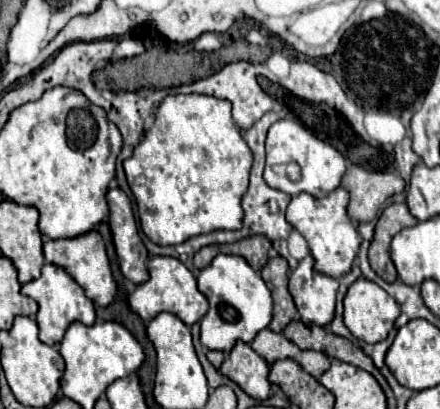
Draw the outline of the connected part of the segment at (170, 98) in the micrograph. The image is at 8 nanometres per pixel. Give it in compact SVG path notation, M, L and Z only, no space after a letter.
M167 95L155 113L155 123L145 131L123 169L137 201L143 233L157 245L179 245L189 237L217 229L239 229L243 223L241 197L247 191L253 153L231 117L231 103L209 95Z

